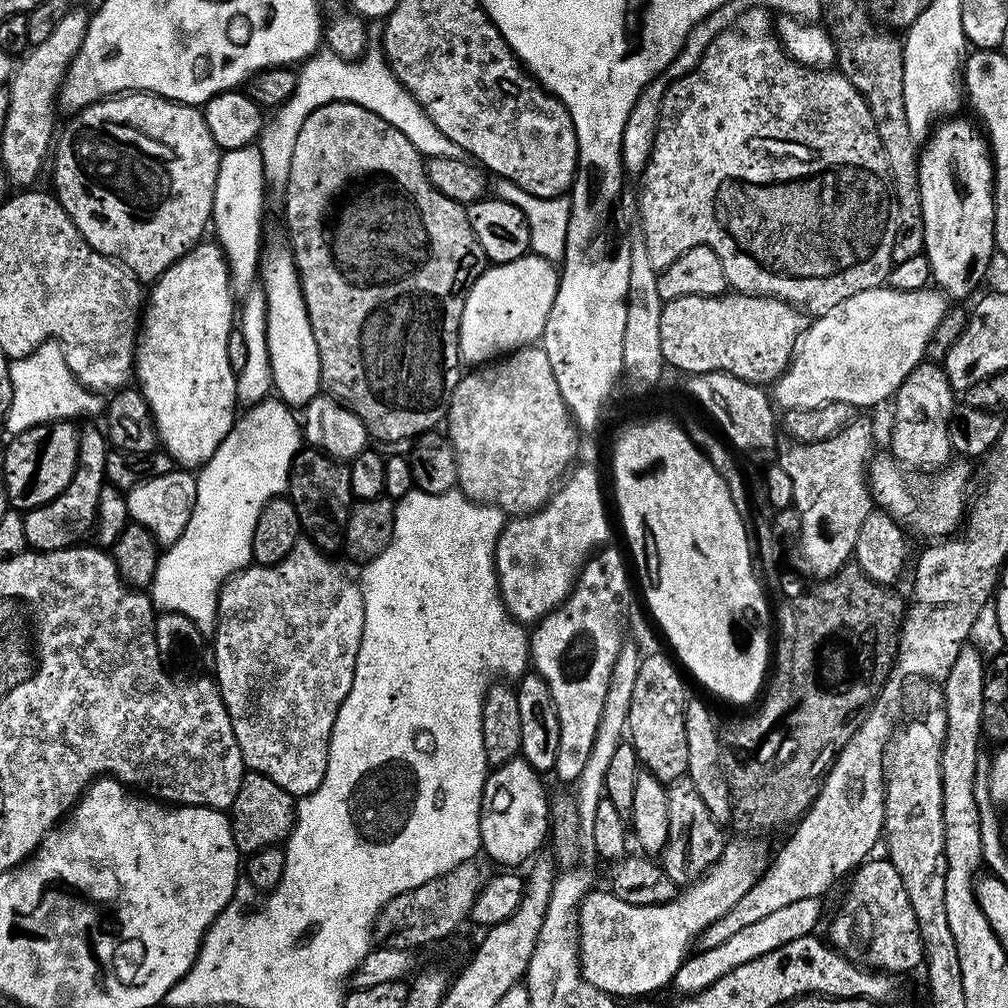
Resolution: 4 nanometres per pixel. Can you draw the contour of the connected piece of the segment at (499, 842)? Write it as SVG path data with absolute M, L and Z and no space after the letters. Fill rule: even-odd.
M523 758L512 759L489 771L484 779L480 807L480 846L489 861L497 860L500 866L516 866L512 864L531 861L543 844L545 847L550 836L550 796L544 793L540 780Z

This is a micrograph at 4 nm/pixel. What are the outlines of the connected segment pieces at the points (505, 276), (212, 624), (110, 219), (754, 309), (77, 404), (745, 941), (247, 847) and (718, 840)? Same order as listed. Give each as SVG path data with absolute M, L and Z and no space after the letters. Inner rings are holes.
M525 254L505 264L492 264L472 283L460 319L460 358L465 365L483 366L518 348L535 345L544 335L558 272L553 261Z
M255 290L245 296L242 312L238 314L238 330L246 339L247 360L236 375L235 396L239 407L253 406L243 409L242 415L229 430L227 438L218 446L218 450L199 469L196 476L198 498L194 502L194 514L190 514L190 522L186 522L186 530L182 530L182 538L178 542L167 545L156 561L154 578L150 585L152 603L160 612L177 612L190 622L194 622L197 633L211 633L216 627L216 604L220 600L220 588L228 581L229 576L247 568L253 563L252 539L254 526L258 522L258 514L262 514L264 504L283 497L288 491L288 475L292 459L302 447L302 424L296 420L293 409L279 398L263 400L271 393L272 371L269 364L269 352L266 346L266 314L263 291Z
M134 92L121 94L111 98L99 100L88 108L82 108L71 117L72 121L64 128L64 133L59 133L54 144L54 156L56 152L56 188L54 195L66 210L68 217L74 222L74 226L86 238L86 242L94 250L98 250L104 256L110 256L113 260L129 268L136 279L141 282L155 282L159 280L165 270L174 262L178 262L193 248L201 243L204 231L209 231L212 219L212 207L214 206L215 182L218 179L219 160L222 149L214 142L210 134L210 126L206 126L204 113L199 107L191 104L177 104L175 100L166 100L163 96L154 96L146 92Z
M735 290L729 291L722 296L683 296L682 298L674 298L673 300L667 301L662 310L662 322L660 323L662 354L664 355L665 365L669 369L677 368L678 371L684 372L683 374L729 372L751 384L768 386L775 382L788 369L789 364L792 362L792 354L797 351L800 338L804 335L804 329L808 327L809 323L809 317L801 309L797 308L795 304L787 304L784 300L776 300L772 296L748 296L744 292Z
M45 340L30 354L12 360L8 369L12 383L12 401L10 410L6 413L9 433L25 432L52 420L72 420L84 406L92 414L105 413L106 400L101 393L89 393L83 404L86 389L70 370L64 357L64 349L55 340Z
M804 898L782 906L779 910L774 910L759 922L746 926L745 929L738 930L733 937L728 938L721 946L701 949L695 954L685 957L685 960L675 972L673 987L684 992L682 994L693 996L699 993L706 986L712 985L723 974L729 973L736 966L743 962L753 961L755 957L760 957L770 950L794 940L796 938L811 935L815 929L814 926L819 922L822 914L822 903L820 898Z
M248 770L242 778L242 786L238 786L238 798L234 798L230 809L232 833L236 848L241 854L257 852L259 848L280 846L287 841L296 825L297 801L278 782L270 782L262 774Z
M687 778L673 780L667 785L667 789L668 809L670 810L670 834L666 838L666 846L662 853L663 870L674 881L679 881L681 879L680 875L692 876L688 878L699 877L719 860L724 852L726 836L720 833L720 830L722 830L721 825L711 816L711 812L706 808L705 802L702 802L702 798L698 796L694 782Z

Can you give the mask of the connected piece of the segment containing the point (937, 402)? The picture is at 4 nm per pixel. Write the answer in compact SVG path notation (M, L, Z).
M922 362L905 378L894 397L896 413L892 416L892 448L890 448L891 455L895 456L901 465L909 469L912 467L939 470L949 463L953 451L948 425L952 423L952 417L958 407L956 399L958 399L957 393L939 363Z

